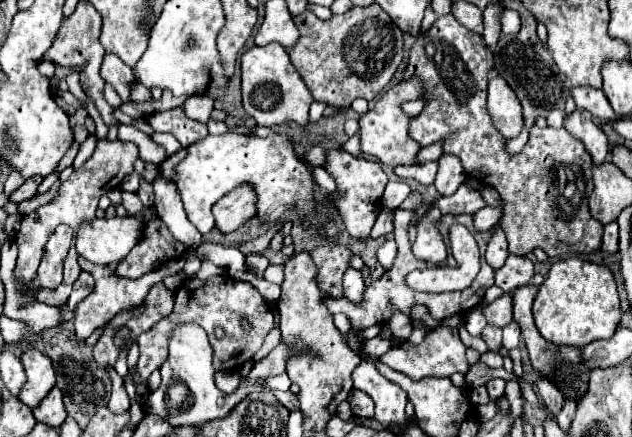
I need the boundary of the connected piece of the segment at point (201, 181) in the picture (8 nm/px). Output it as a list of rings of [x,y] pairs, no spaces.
[[[234,131],[224,135],[206,135],[206,139],[166,157],[162,165],[158,165],[158,171],[178,187],[186,215],[202,235],[215,226],[214,203],[244,181],[256,189],[260,221],[276,223],[290,207],[298,207],[304,215],[316,213],[316,205],[312,201],[312,175],[304,163],[296,159],[290,137],[282,133],[272,133],[268,137],[248,137]]]

